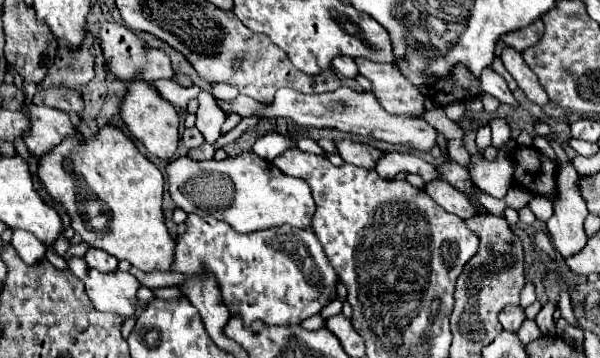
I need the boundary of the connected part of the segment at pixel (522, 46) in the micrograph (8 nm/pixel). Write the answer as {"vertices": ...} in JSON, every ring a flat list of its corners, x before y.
{"vertices":[[535,20,535,24,527,26,527,30,515,30,515,34,505,34,501,40,507,46,523,52,523,50,527,50,527,48,531,48,533,44,539,42,539,38,543,36,543,30,545,30,543,22,541,20]]}

